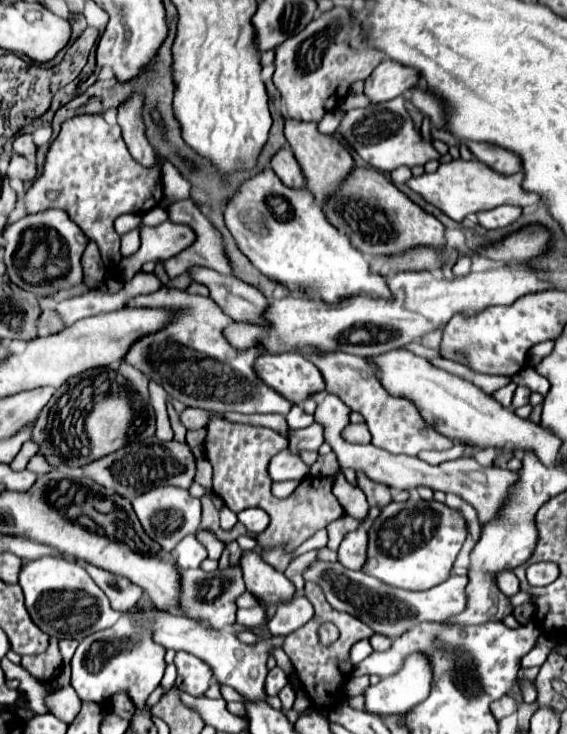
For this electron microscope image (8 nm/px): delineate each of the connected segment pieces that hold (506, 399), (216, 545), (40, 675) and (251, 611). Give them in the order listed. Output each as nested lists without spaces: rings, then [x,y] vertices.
[[[507,384],[505,388],[501,388],[501,390],[497,390],[495,394],[493,394],[493,398],[495,400],[499,400],[503,406],[511,406],[511,398],[513,398],[513,394],[515,394],[515,388],[517,388],[517,384]]]
[[[199,530],[199,532],[197,532],[197,540],[207,548],[209,558],[219,560],[219,556],[221,556],[225,544],[223,544],[215,534],[211,534],[211,530]]]
[[[55,636],[49,638],[49,648],[45,652],[41,652],[39,656],[23,656],[21,658],[21,666],[25,670],[29,670],[29,674],[33,678],[37,678],[39,682],[45,682],[47,678],[57,678],[61,672],[61,652],[59,652],[59,640]]]
[[[255,606],[255,608],[243,608],[237,612],[237,624],[247,626],[247,628],[257,628],[257,626],[265,626],[265,608],[263,606]]]

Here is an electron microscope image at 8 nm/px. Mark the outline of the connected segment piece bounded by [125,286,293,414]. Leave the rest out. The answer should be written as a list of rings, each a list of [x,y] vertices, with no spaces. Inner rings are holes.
[[[163,286],[153,294],[133,298],[127,306],[163,306],[175,310],[173,320],[161,332],[137,340],[125,356],[125,362],[141,370],[147,378],[159,382],[175,400],[185,406],[221,414],[287,414],[291,410],[293,402],[281,398],[281,394],[265,386],[253,370],[255,360],[265,354],[265,348],[253,346],[253,350],[237,350],[235,346],[229,346],[223,332],[235,320],[229,318],[211,298]]]

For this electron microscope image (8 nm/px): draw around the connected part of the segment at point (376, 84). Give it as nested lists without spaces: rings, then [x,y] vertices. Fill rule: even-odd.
[[[383,60],[365,80],[365,94],[371,102],[387,102],[401,96],[405,90],[419,84],[417,70],[397,66],[393,60]]]

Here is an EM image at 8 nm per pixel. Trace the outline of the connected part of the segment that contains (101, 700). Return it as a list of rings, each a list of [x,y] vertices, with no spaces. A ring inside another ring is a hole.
[[[137,602],[129,612],[125,612],[115,626],[107,628],[107,630],[101,630],[97,634],[89,634],[81,640],[73,660],[71,660],[71,668],[73,668],[73,674],[71,674],[71,686],[75,688],[77,696],[81,700],[87,700],[87,702],[97,702],[101,706],[107,706],[111,702],[111,698],[119,692],[125,692],[131,702],[135,704],[137,710],[143,710],[145,708],[145,702],[149,698],[149,694],[159,686],[161,678],[163,678],[163,672],[165,672],[165,648],[161,644],[157,644],[153,640],[153,632],[147,630],[147,628],[137,628],[135,622],[139,622],[145,612],[149,610],[149,606],[145,606],[143,602]]]

